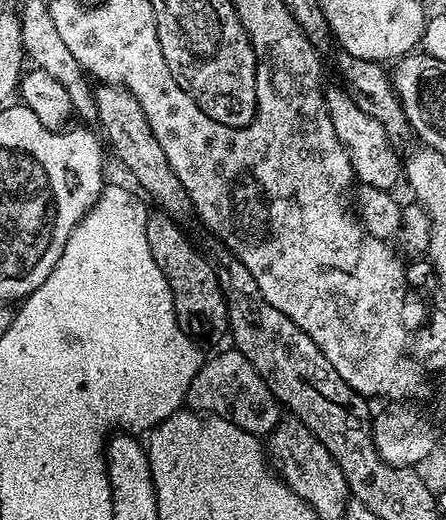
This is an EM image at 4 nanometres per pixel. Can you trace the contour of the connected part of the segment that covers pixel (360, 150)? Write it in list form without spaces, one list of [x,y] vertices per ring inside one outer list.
[[[335,84],[334,87],[325,91],[328,114],[332,120],[332,128],[336,128],[336,136],[340,144],[348,152],[348,160],[354,166],[354,177],[363,186],[371,186],[386,191],[393,191],[394,185],[404,178],[404,162],[394,151],[392,135],[386,131],[384,124],[380,120],[369,118],[348,96],[348,92],[341,85]]]

